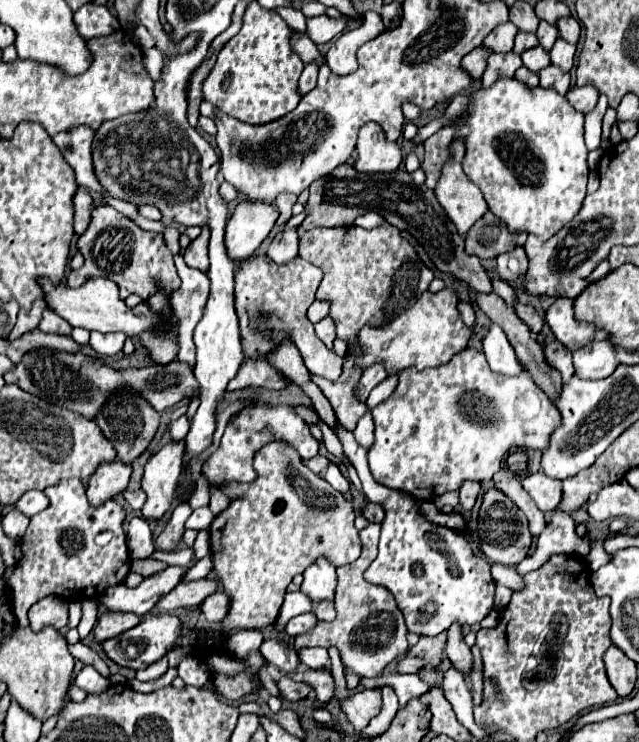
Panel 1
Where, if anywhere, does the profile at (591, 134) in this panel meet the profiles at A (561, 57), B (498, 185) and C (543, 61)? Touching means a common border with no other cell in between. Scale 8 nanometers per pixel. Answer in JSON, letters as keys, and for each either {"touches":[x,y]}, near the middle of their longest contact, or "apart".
{"A":"apart","B":{"touches":[583,134]},"C":"apart"}

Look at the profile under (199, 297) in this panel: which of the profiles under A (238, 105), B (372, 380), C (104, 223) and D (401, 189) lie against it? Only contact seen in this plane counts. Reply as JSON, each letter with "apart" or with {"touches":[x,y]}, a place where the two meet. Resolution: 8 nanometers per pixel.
{"A":"apart","B":"apart","C":{"touches":[177,274]},"D":"apart"}

